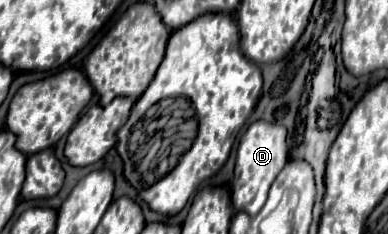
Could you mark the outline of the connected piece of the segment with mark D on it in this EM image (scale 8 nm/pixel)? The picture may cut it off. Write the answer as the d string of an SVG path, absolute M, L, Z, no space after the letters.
M267 120L253 122L247 128L247 132L241 136L237 146L237 162L231 182L233 208L237 212L245 210L247 214L255 216L267 200L271 180L275 180L275 176L279 174L279 170L287 160L289 160L289 148L287 148L287 130L283 128L283 124L275 124Z

